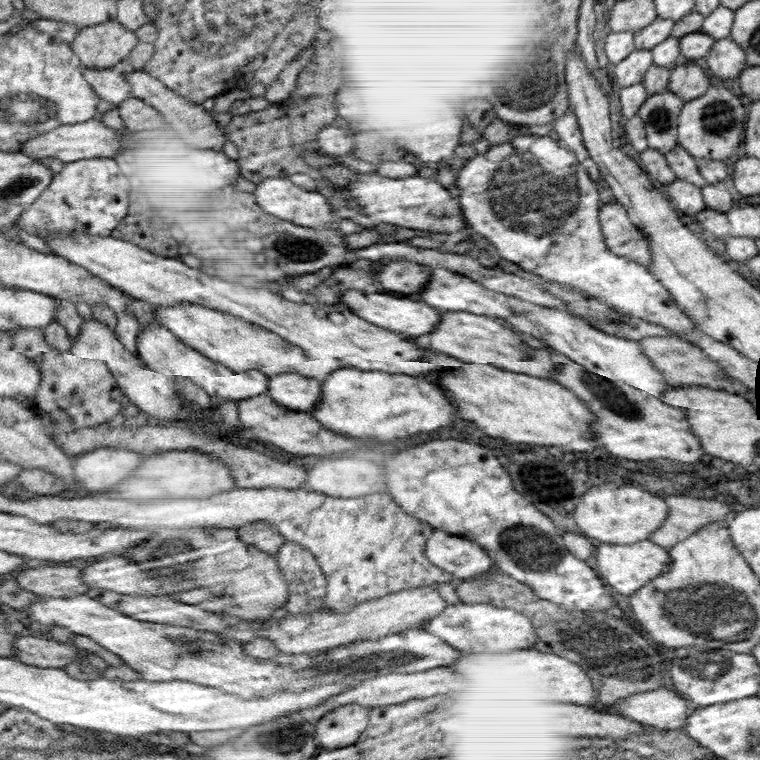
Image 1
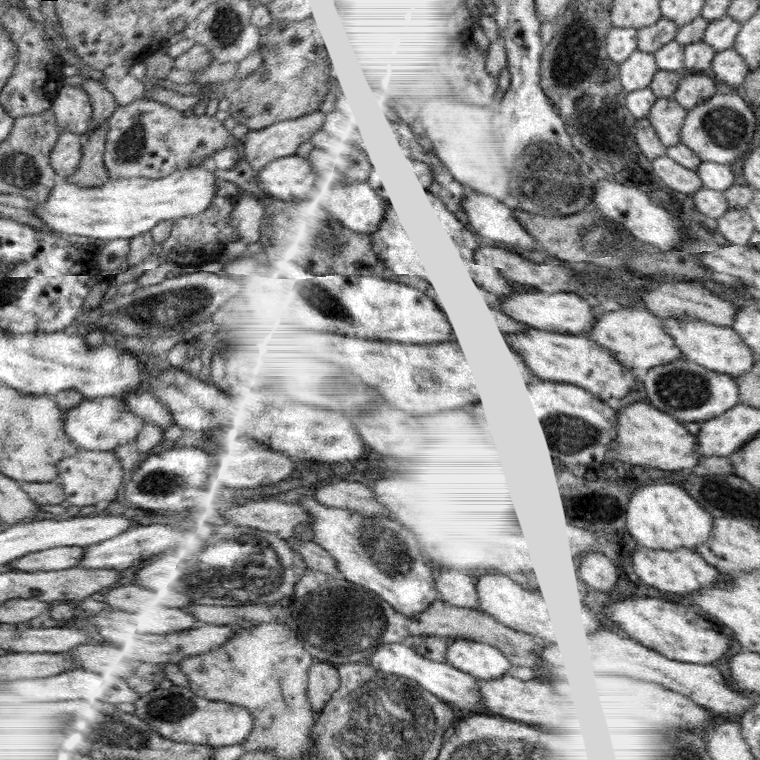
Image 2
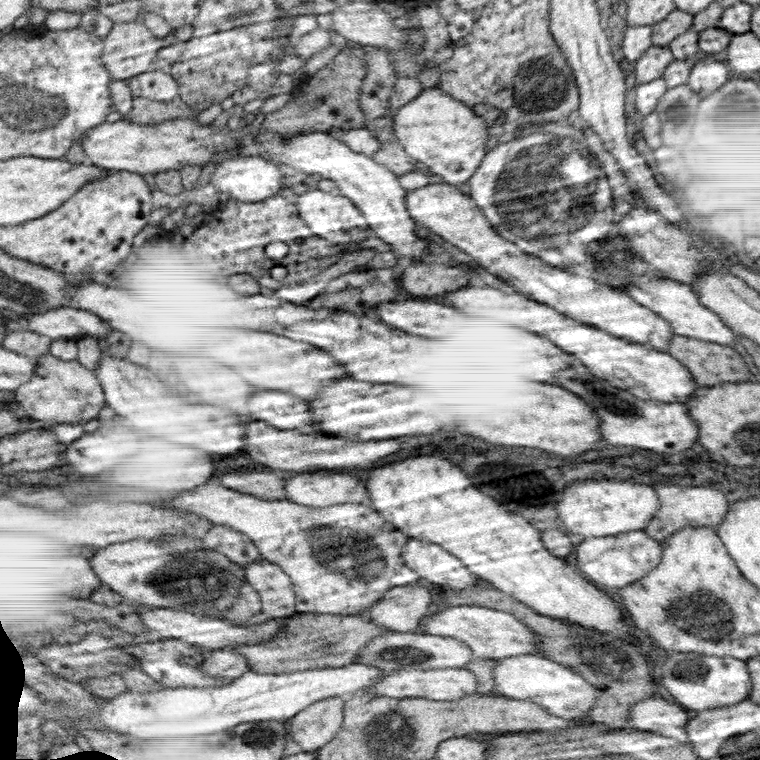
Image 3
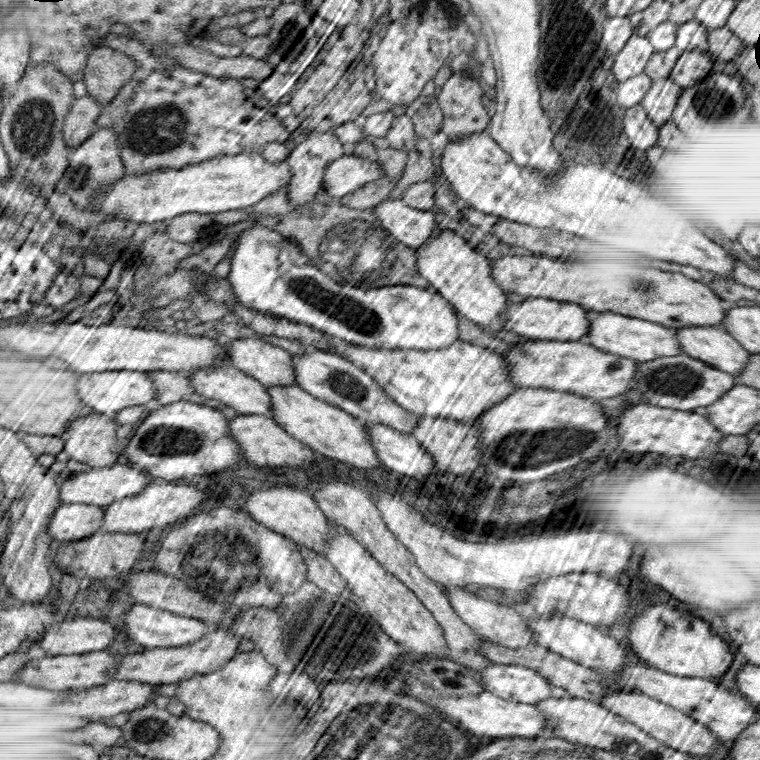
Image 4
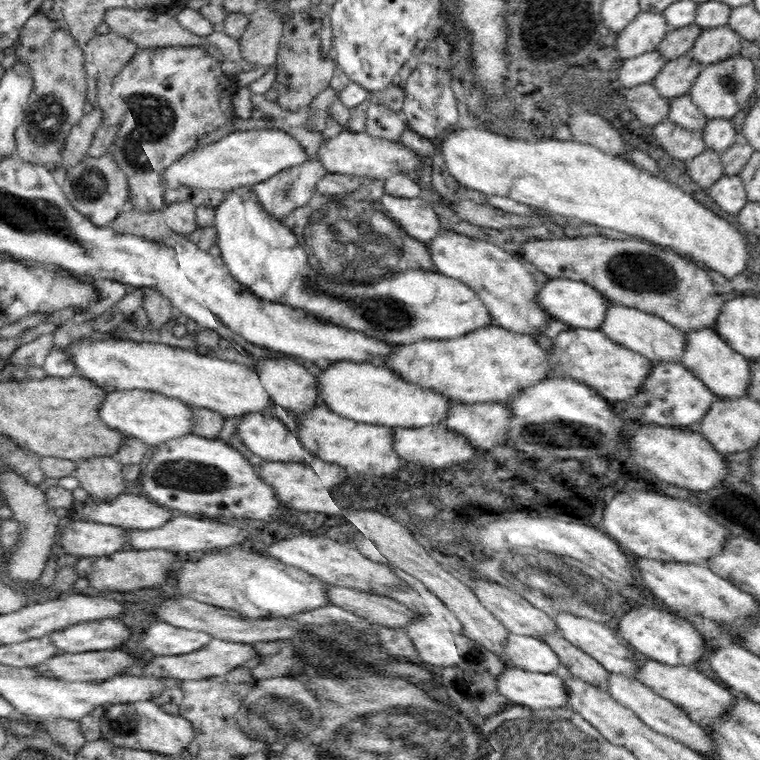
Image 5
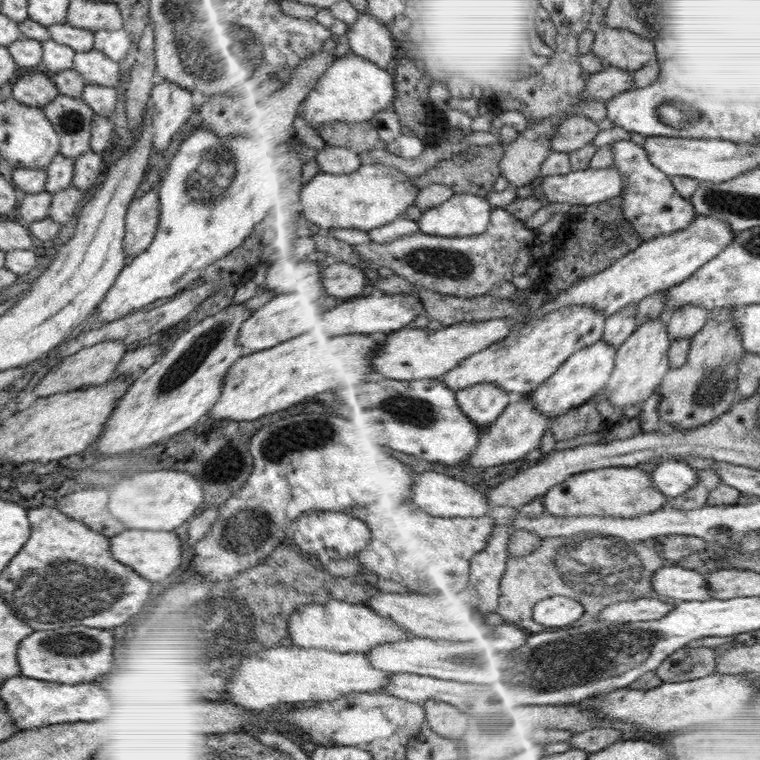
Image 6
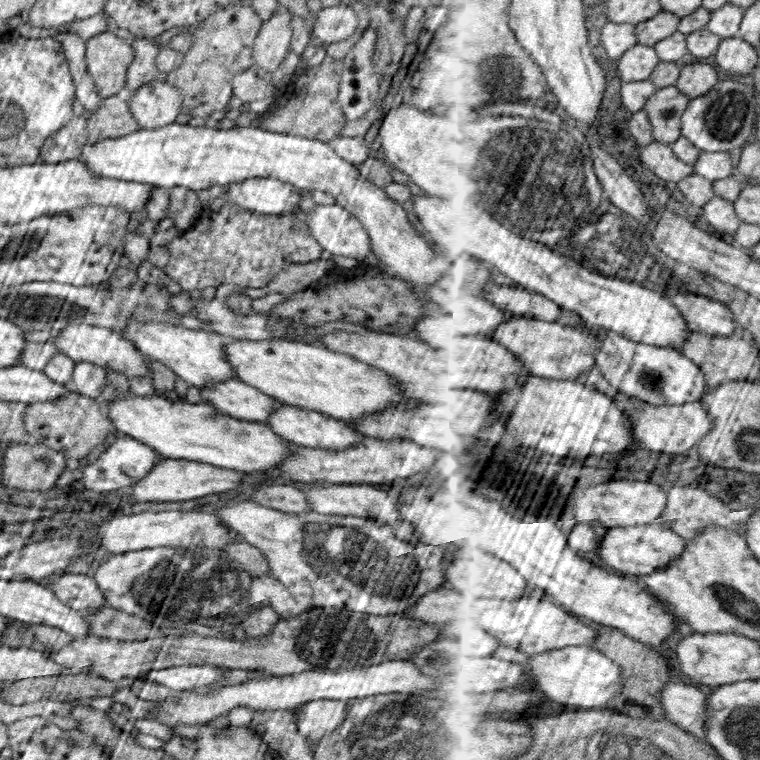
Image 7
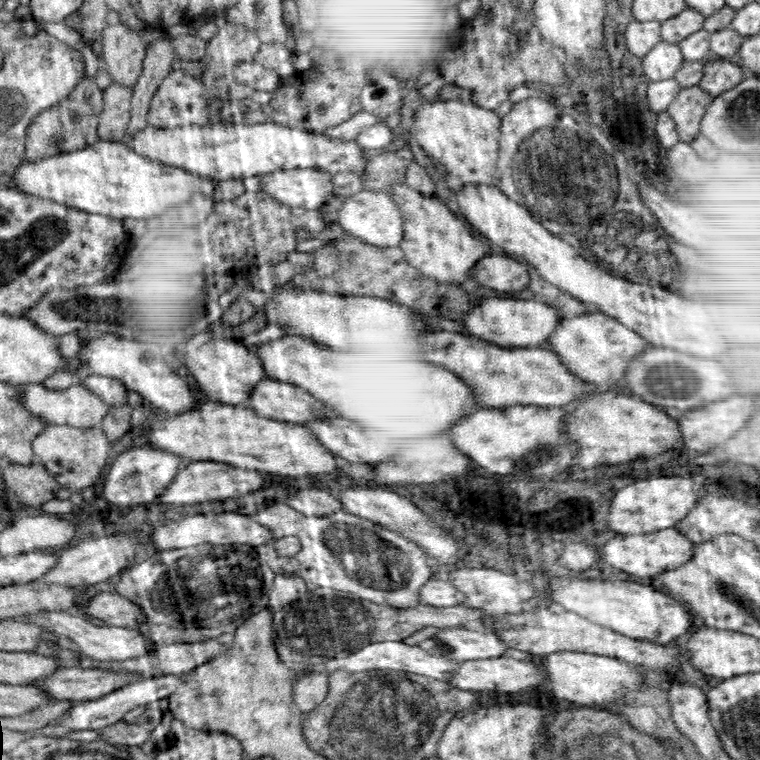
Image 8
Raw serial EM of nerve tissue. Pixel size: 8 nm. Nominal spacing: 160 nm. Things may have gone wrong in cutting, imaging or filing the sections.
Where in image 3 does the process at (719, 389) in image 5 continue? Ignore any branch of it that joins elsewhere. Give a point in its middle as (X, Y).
(437, 206)

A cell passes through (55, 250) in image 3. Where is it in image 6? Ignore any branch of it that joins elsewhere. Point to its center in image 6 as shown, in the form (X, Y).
(651, 204)

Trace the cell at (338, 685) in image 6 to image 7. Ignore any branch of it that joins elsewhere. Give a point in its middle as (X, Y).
(578, 676)

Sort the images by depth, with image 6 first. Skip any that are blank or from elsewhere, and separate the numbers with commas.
6, 1, 3, 7, 8, 2, 4, 5

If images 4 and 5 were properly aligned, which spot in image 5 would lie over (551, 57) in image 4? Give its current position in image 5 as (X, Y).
(533, 36)

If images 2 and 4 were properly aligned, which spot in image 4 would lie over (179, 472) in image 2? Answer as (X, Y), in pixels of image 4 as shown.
(173, 431)

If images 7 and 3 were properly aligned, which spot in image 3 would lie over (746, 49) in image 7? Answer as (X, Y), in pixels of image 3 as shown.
(756, 45)

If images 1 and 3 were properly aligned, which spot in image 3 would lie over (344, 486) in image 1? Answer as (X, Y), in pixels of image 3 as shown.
(301, 495)

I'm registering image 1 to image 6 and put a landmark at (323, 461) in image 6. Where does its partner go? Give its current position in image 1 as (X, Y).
(441, 481)

